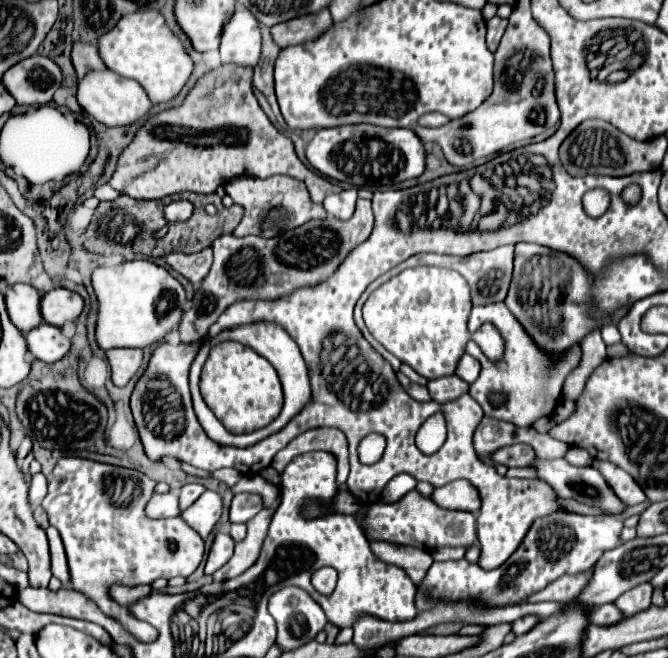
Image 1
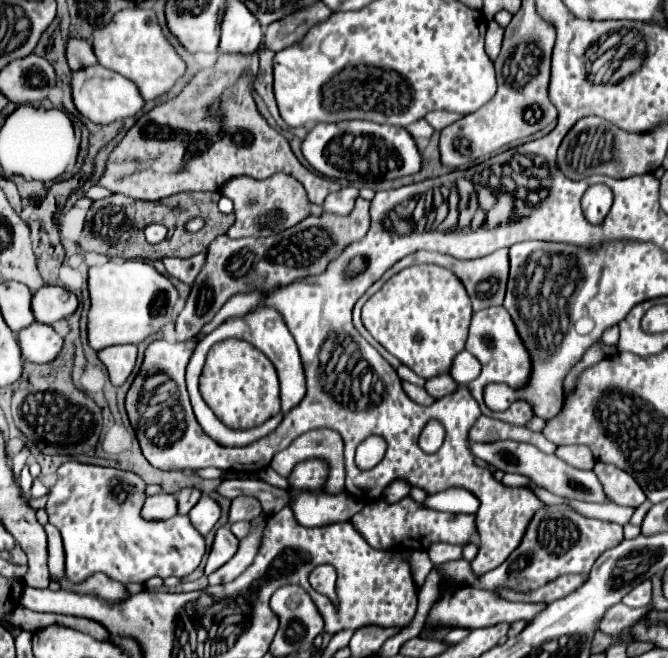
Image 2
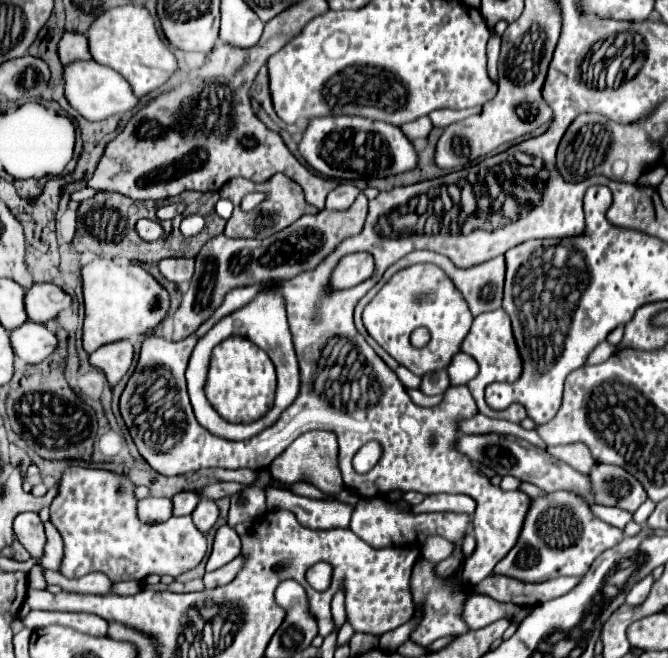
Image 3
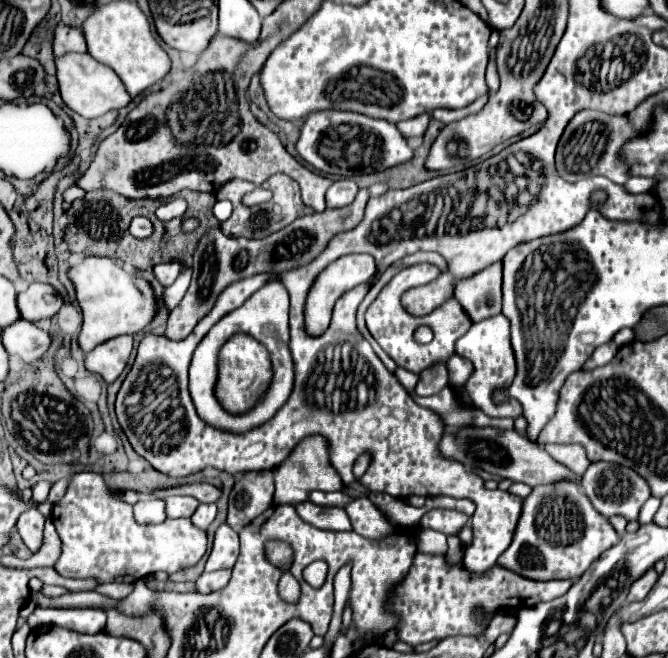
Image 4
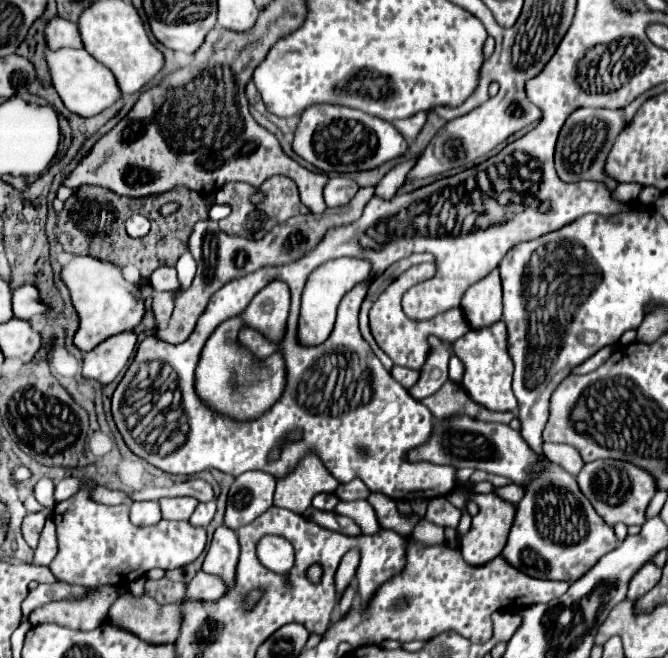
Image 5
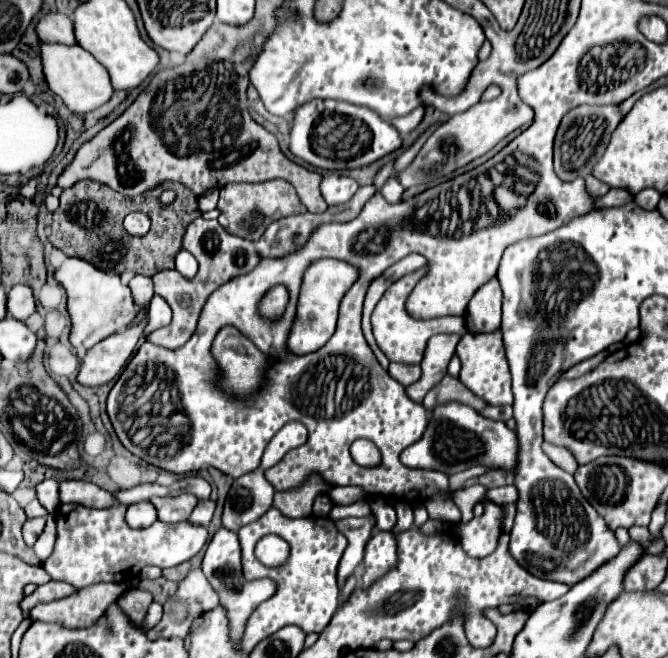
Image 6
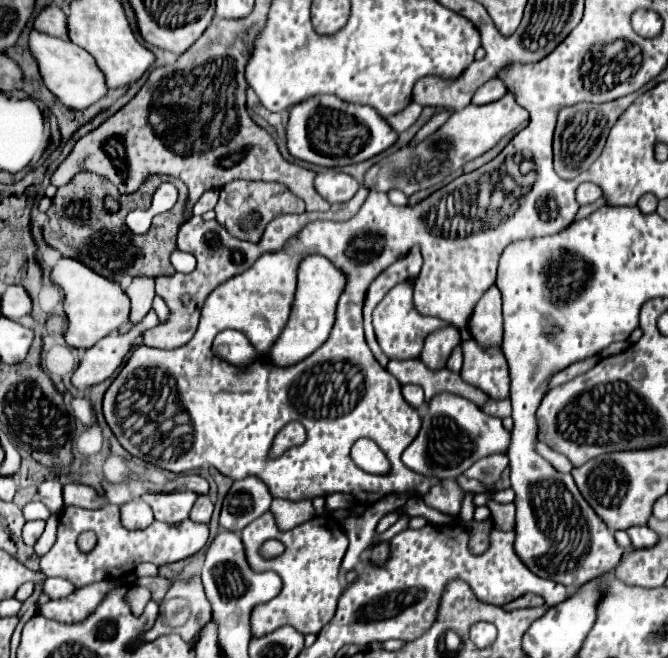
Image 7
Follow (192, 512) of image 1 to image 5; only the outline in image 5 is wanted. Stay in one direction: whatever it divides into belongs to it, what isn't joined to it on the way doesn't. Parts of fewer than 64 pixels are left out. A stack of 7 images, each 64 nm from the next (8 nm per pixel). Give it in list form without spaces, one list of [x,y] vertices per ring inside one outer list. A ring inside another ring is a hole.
[[[206,502],[206,504],[198,504],[198,508],[194,510],[194,514],[190,516],[190,524],[192,526],[200,526],[200,528],[206,528],[212,518],[214,518],[214,512],[216,512],[216,502]]]

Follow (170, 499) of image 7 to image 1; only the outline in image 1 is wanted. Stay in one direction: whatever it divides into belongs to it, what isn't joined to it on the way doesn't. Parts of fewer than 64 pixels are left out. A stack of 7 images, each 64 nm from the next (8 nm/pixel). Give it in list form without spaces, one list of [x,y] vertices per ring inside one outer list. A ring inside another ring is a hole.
[[[186,484],[186,486],[182,486],[182,490],[180,490],[180,510],[186,510],[196,498],[202,496],[204,490],[206,488],[202,484]]]

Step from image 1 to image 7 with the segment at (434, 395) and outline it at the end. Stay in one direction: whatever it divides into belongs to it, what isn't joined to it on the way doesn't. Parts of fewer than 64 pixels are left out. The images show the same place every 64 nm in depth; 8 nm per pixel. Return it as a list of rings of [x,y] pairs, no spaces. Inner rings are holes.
[[[438,330],[432,332],[426,338],[424,350],[422,350],[422,362],[428,368],[444,368],[448,356],[452,354],[452,350],[460,344],[460,330]],[[408,384],[402,388],[402,394],[406,398],[408,404],[412,404],[414,408],[420,408],[424,404],[424,390],[420,386],[414,386],[414,384]]]

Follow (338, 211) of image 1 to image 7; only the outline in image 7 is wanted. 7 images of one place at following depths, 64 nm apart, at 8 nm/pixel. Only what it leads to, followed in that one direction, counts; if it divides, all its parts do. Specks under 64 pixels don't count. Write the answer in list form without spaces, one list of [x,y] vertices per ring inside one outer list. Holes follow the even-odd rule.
[[[338,170],[318,172],[314,186],[316,186],[318,194],[324,200],[328,200],[330,204],[348,202],[356,194],[356,190],[360,188],[360,184],[350,174],[344,174]]]

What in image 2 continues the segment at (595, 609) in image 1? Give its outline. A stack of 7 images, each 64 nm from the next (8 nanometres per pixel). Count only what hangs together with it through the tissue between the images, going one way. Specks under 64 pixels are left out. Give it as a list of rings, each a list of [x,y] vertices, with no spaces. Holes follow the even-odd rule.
[[[616,604],[600,620],[600,630],[604,630],[606,634],[618,634],[620,628],[632,626],[644,618],[644,614],[648,610],[650,608],[631,609],[627,608],[624,604]]]

